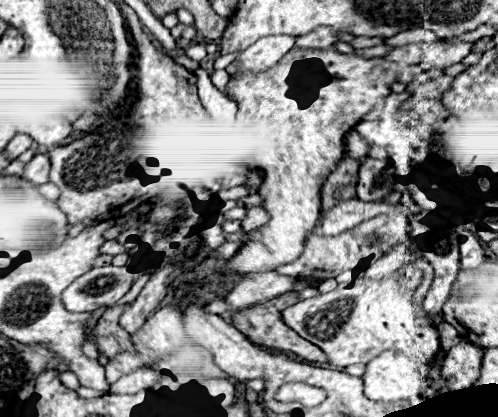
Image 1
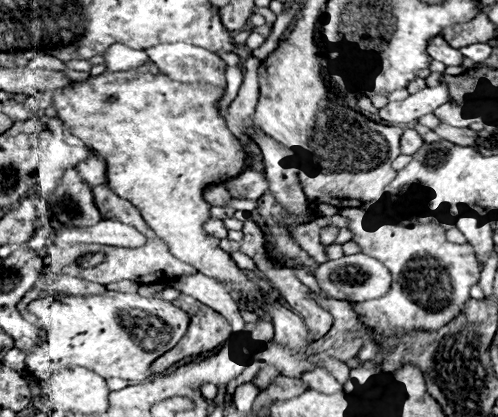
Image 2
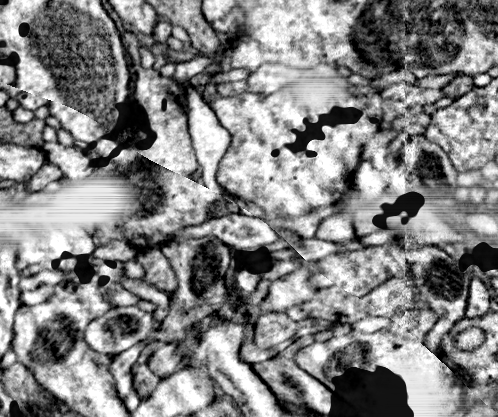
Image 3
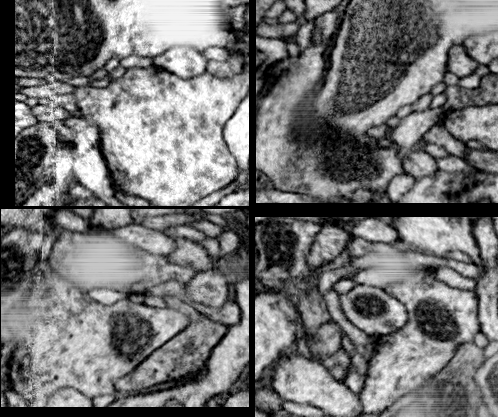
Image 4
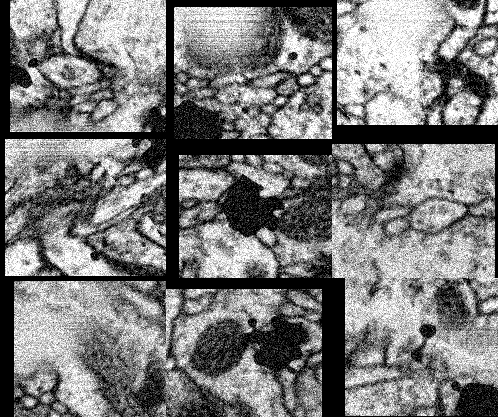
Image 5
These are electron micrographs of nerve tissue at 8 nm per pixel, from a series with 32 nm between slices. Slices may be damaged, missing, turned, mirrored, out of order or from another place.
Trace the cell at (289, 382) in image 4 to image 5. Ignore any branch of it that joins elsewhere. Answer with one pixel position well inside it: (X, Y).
(18, 262)

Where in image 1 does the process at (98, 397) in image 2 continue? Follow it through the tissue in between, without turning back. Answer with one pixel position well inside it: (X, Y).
(392, 377)

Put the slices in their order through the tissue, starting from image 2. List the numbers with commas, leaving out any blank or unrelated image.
2, 1, 5, 3, 4

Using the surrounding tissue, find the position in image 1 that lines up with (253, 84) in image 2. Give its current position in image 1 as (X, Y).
(204, 90)

